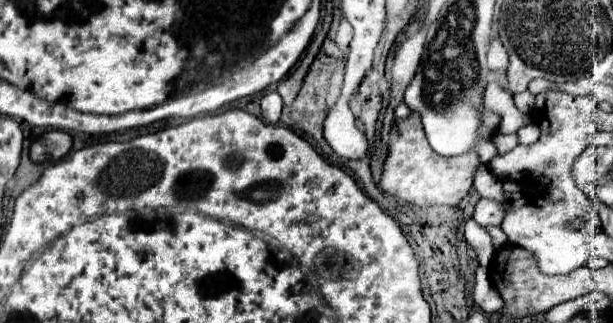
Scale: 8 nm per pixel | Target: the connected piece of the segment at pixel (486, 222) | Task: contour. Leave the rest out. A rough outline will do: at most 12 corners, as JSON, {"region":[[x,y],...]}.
{"region":[[480,199],[472,219],[480,227],[500,225],[504,205]]}

